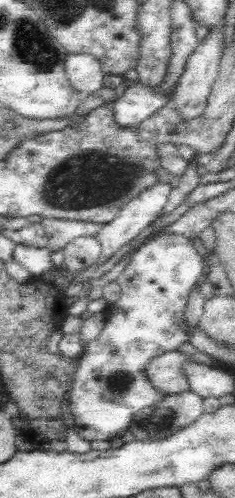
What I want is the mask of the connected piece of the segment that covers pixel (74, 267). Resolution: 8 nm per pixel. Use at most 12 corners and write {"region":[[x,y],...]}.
{"region":[[96,235],[75,237],[63,247],[69,274],[91,267],[101,249]]}

